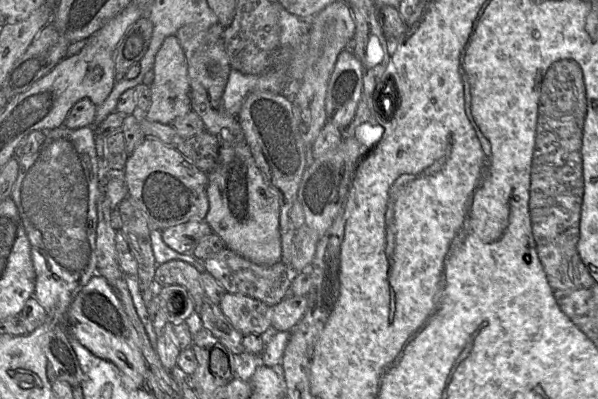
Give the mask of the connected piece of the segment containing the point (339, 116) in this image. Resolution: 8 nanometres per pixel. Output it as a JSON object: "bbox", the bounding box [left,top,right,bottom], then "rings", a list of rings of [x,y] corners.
{"bbox":[325,49,364,130],"rings":[[[343,49],[336,60],[334,69],[328,81],[325,98],[327,122],[339,130],[346,129],[355,116],[363,91],[364,67],[360,60],[349,49]]]}

